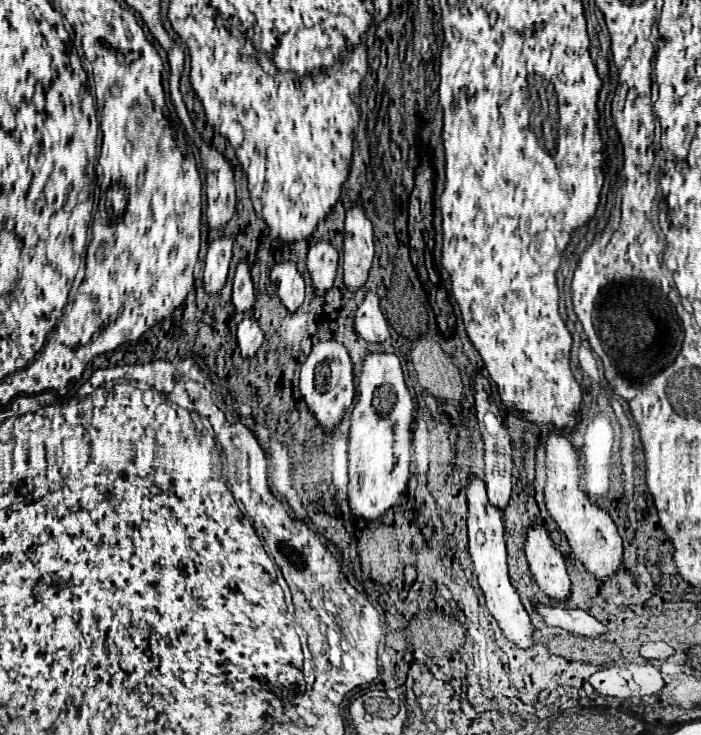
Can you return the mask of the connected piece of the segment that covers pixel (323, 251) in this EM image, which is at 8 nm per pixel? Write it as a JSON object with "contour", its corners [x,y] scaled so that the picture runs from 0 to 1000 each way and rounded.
{"contour":[[[455,328],[441,336],[438,366],[447,385],[447,399],[452,404],[464,401],[475,390],[475,382],[481,374],[481,355],[484,355],[484,347],[472,331]]]}

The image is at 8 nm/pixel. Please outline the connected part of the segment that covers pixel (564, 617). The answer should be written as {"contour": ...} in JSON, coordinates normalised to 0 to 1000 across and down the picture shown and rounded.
{"contour":[[[766,823],[766,831],[780,850],[800,853],[817,864],[857,867],[857,864],[869,861],[869,856],[860,848],[854,848],[849,839],[843,839],[840,834],[826,831],[826,829],[800,829],[800,826],[789,829],[789,826],[777,826],[777,823]]]}

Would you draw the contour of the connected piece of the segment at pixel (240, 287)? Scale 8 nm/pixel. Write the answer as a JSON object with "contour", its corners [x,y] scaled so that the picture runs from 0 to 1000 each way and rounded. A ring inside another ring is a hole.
{"contour":[[[341,358],[338,361],[338,369],[335,369],[335,377],[332,377],[330,412],[332,412],[338,426],[358,423],[358,418],[364,412],[364,393],[361,393],[361,382],[358,382],[352,358]]]}

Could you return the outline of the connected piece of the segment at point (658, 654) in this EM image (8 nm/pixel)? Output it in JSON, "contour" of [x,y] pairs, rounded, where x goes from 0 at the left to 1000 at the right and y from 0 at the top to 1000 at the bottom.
{"contour":[[[929,872],[929,875],[920,875],[914,880],[914,894],[920,894],[923,899],[949,899],[960,891],[963,886],[946,875],[946,872]]]}

